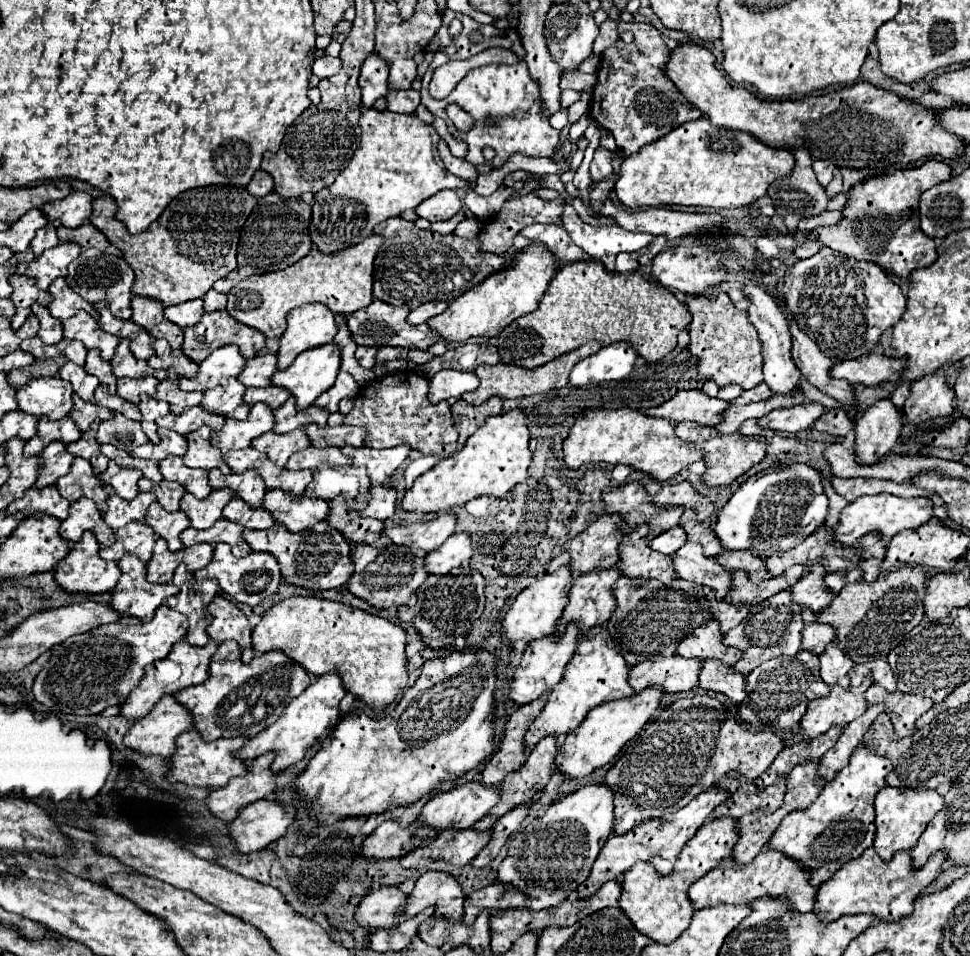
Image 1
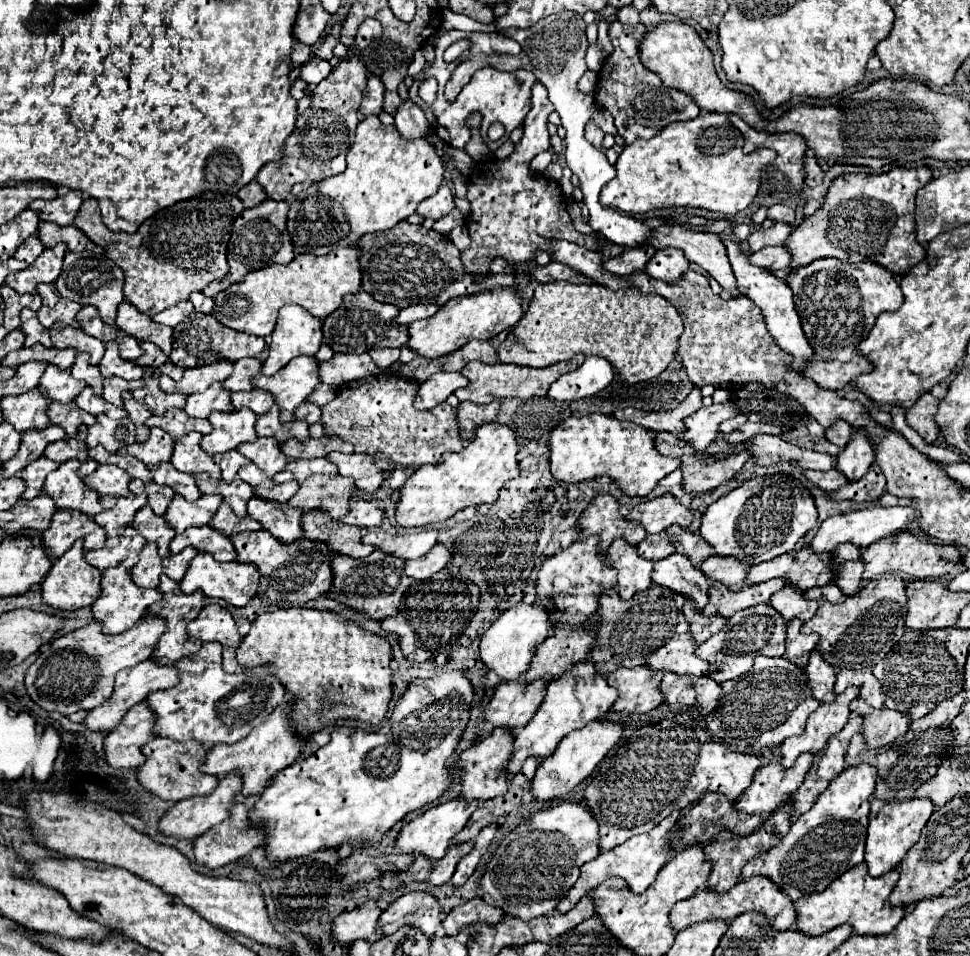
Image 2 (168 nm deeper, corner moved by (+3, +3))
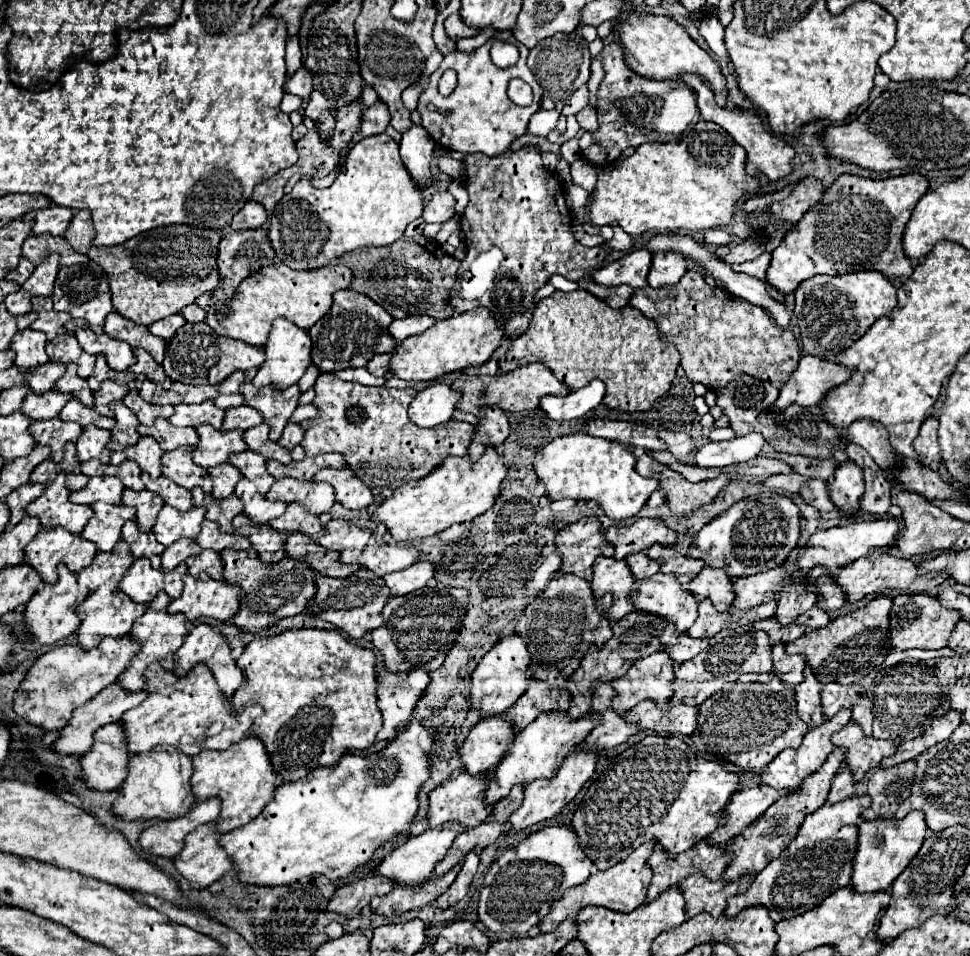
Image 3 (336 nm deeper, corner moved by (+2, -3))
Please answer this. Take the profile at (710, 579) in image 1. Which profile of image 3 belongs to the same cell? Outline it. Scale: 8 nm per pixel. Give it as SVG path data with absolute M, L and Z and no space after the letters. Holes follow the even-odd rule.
M657 572L635 584L635 608L667 618L679 632L687 632L695 624L697 606L695 594L683 590L673 574Z

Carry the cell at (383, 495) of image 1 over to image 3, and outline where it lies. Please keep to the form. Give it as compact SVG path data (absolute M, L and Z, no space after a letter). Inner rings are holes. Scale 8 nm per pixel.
M333 518L327 524L325 536L319 538L319 544L329 546L333 550L347 550L347 548L363 548L369 538L373 536L371 530L361 528L359 524L345 520L345 518Z

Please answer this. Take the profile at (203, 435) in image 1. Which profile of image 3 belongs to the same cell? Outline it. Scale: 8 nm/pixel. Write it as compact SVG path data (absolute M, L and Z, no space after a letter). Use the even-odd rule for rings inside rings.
M179 446L171 452L165 452L161 458L161 468L167 478L187 490L191 490L193 486L201 486L201 490L207 494L213 490L213 482L207 470L195 466L193 462L193 448Z

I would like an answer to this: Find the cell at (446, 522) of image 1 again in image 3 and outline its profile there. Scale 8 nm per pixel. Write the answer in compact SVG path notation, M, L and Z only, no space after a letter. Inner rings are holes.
M389 544L365 546L363 550L343 550L341 560L355 562L379 576L385 576L415 564L419 560L419 550L415 546L389 546Z

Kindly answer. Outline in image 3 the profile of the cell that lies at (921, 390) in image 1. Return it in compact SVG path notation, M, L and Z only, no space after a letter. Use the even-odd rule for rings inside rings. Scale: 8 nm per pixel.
M927 416L921 424L919 436L913 442L913 448L923 456L923 462L937 470L941 456L939 456L939 442L937 442L937 418L935 416Z

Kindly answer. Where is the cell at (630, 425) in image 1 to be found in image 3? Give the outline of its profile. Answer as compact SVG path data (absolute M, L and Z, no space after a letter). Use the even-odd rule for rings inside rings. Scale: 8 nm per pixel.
M573 432L559 436L549 442L535 456L535 472L539 480L545 482L547 496L551 500L577 498L577 500L597 500L605 514L613 520L623 520L635 516L649 496L659 488L657 478L643 478L635 472L637 458L621 442L597 438L587 432Z

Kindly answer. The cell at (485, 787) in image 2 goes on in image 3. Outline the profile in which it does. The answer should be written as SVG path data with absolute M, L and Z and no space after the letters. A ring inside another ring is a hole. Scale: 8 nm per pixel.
M459 770L457 778L447 778L429 794L429 826L435 828L443 822L461 822L463 826L471 828L481 824L493 810L493 806L487 804L483 796L483 792L487 790L487 784L489 784L487 772L473 776L465 770Z

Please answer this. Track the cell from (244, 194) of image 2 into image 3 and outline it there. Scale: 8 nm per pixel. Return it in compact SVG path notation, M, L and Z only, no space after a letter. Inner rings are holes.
M249 200L231 220L231 228L233 230L247 230L247 228L259 228L267 222L267 210L255 202Z

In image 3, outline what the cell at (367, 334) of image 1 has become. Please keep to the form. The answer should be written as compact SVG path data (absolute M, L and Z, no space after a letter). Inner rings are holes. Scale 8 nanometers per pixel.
M339 290L333 294L333 306L323 320L309 328L309 336L313 340L313 364L319 366L321 372L327 370L343 370L343 368L357 368L367 366L373 354L393 352L397 348L395 338L389 334L389 324L393 318L387 310L379 308L371 298L361 296L355 290Z

